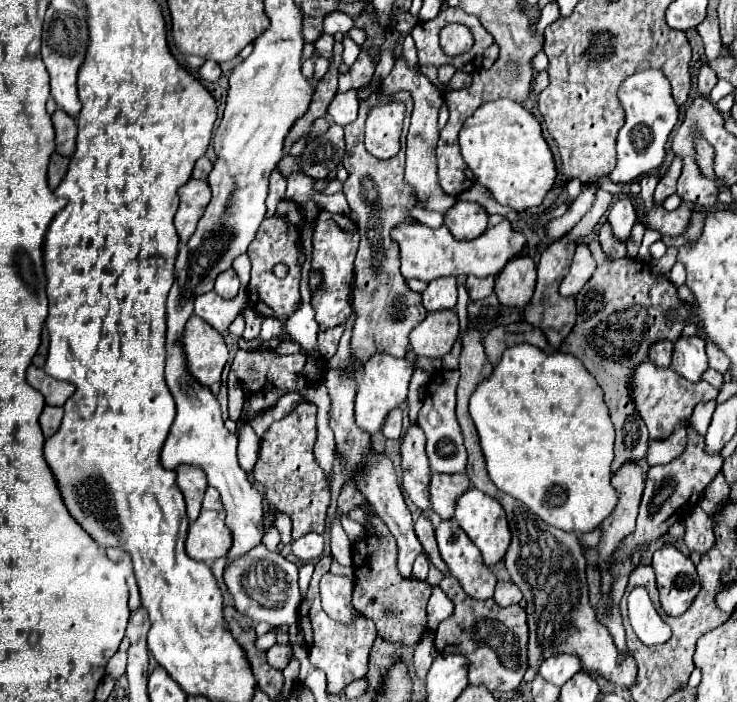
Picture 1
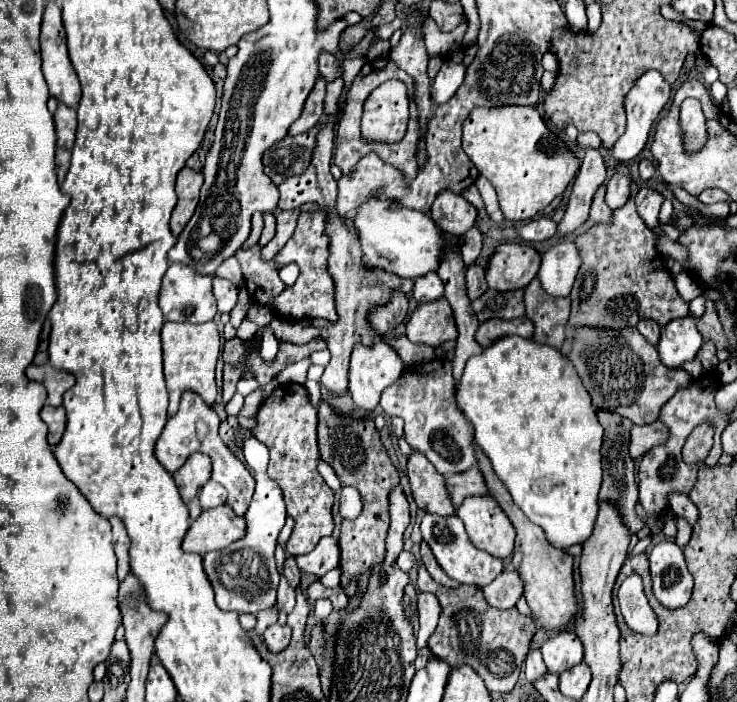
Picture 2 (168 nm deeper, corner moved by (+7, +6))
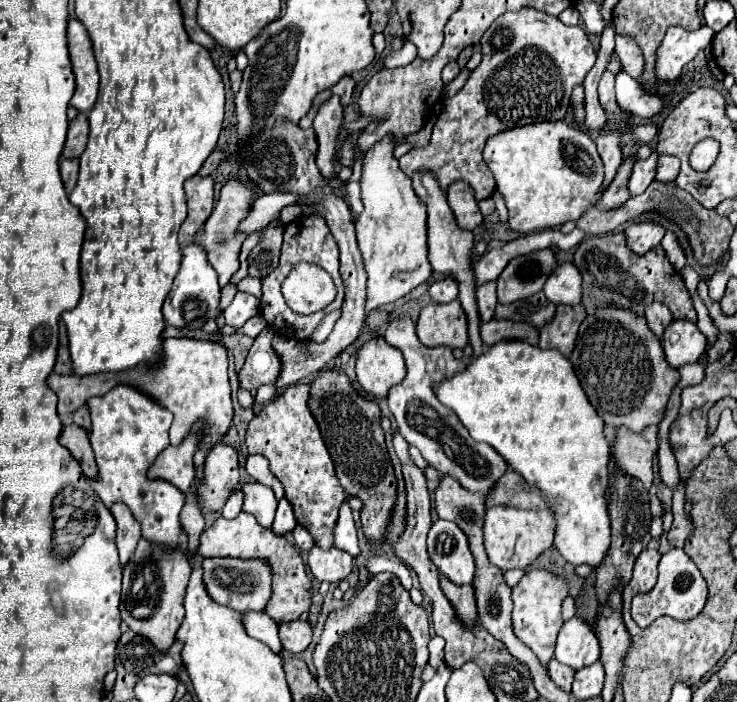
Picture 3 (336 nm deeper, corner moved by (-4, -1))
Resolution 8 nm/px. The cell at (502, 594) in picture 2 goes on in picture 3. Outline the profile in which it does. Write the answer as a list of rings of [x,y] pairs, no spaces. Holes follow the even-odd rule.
[[[531,570],[527,572],[519,584],[513,586],[513,630],[521,642],[525,642],[541,664],[549,664],[555,650],[555,638],[563,626],[561,618],[561,602],[567,596],[567,582],[561,576],[555,576],[547,570]]]

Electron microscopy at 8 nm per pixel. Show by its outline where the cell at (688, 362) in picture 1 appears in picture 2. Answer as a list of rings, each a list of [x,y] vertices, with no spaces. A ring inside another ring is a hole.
[[[692,317],[672,319],[668,325],[662,327],[660,333],[660,341],[658,341],[660,361],[668,367],[680,369],[684,361],[696,357],[698,349],[702,347],[702,341],[704,339]]]

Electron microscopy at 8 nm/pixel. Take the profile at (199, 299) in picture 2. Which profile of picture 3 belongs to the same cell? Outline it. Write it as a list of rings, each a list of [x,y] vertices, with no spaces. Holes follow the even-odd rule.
[[[189,244],[183,250],[183,260],[181,260],[181,270],[175,276],[173,288],[163,304],[163,316],[169,326],[175,326],[179,330],[201,330],[207,320],[217,320],[221,316],[219,308],[219,298],[221,298],[221,286],[217,282],[217,272],[209,266],[205,252],[197,244]]]

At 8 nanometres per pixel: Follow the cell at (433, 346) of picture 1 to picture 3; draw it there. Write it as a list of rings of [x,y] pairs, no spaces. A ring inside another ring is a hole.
[[[457,300],[449,304],[429,304],[421,310],[417,320],[417,336],[429,348],[449,346],[465,348],[467,338],[467,316]]]

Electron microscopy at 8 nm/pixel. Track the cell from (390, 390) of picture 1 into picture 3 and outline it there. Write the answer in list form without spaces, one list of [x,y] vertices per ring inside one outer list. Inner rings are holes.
[[[373,336],[359,348],[355,370],[363,392],[381,400],[387,398],[393,386],[401,384],[405,376],[405,360],[383,336]]]

